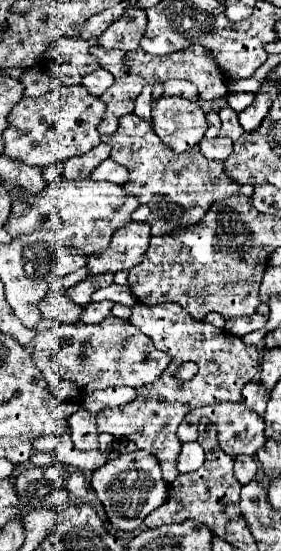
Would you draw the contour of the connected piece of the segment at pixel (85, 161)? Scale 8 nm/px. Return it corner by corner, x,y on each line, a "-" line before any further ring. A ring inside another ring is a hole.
100,143
98,147
94,147
90,153
82,155
82,157
72,157
64,163
64,179
86,179
90,175
92,169
96,169
104,159
110,157
110,145
108,143

